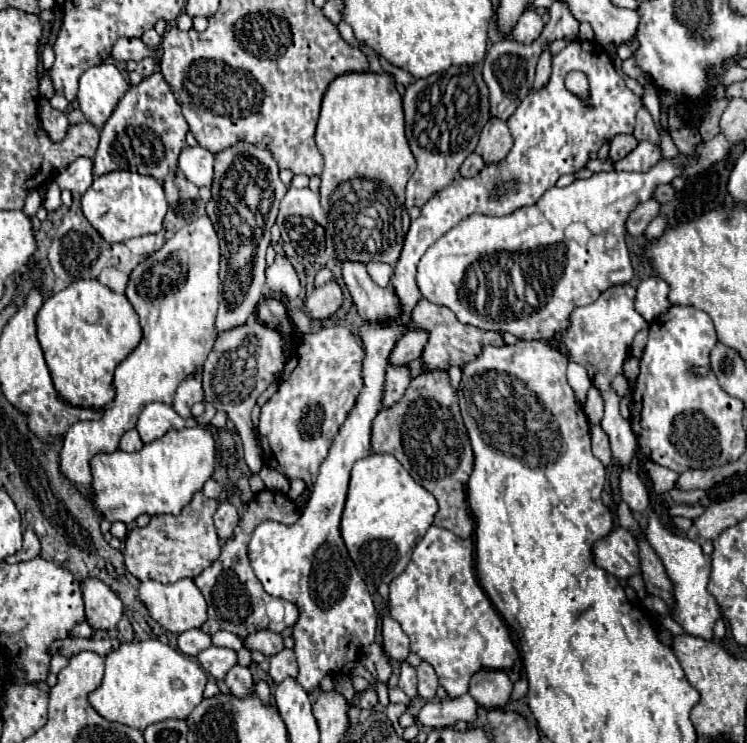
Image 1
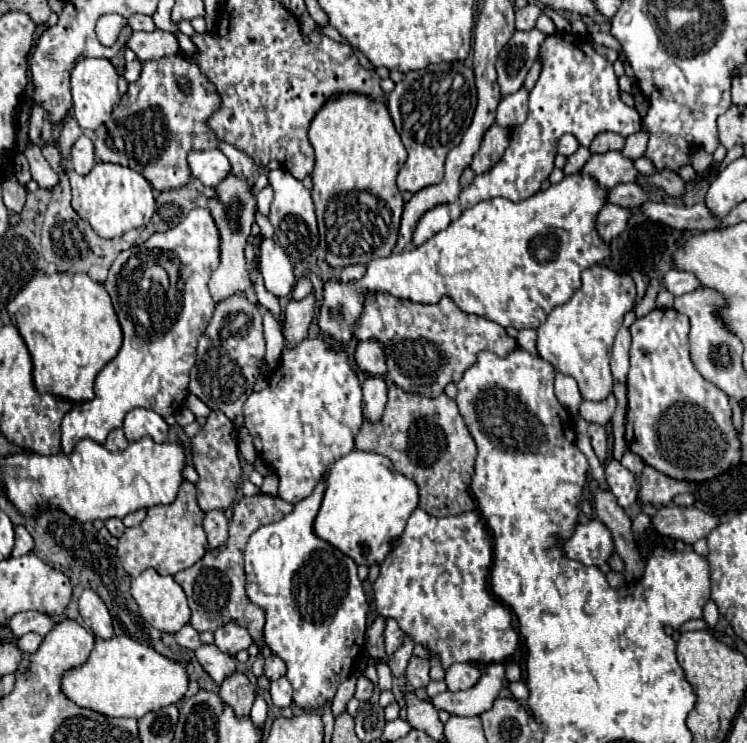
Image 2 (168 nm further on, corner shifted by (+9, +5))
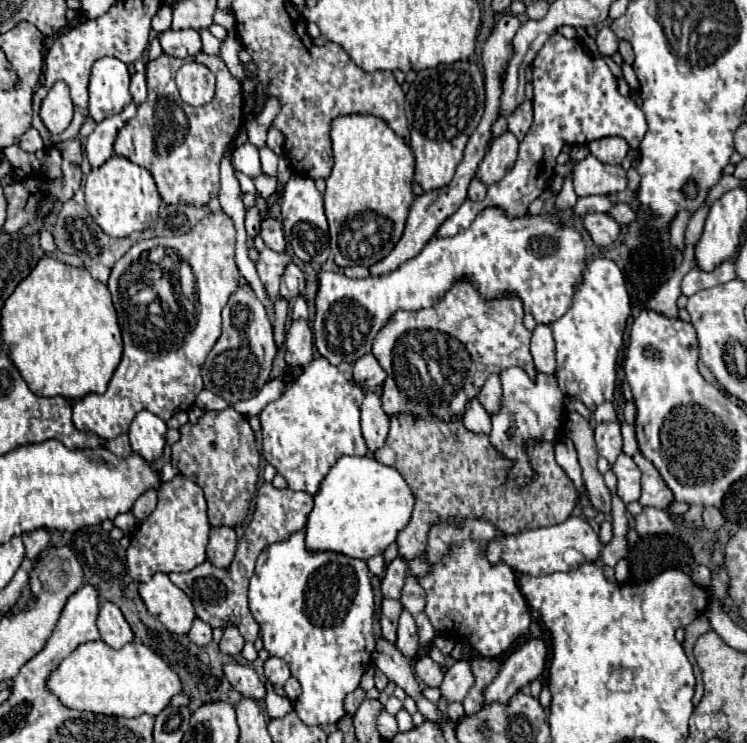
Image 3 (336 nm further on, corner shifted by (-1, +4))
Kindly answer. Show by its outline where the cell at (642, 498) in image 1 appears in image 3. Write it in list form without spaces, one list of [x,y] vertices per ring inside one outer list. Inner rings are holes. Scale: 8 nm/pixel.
[[[620,454],[612,466],[612,472],[618,478],[618,496],[624,504],[640,498],[640,470],[628,454]]]

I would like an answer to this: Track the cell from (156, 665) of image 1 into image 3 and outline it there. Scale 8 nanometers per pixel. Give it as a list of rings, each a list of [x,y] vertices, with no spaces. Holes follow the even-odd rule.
[[[102,640],[80,644],[50,674],[46,686],[64,706],[72,710],[124,718],[134,718],[140,714],[156,716],[168,706],[172,696],[182,692],[180,678],[156,652],[144,644],[130,642],[124,648],[114,650]]]

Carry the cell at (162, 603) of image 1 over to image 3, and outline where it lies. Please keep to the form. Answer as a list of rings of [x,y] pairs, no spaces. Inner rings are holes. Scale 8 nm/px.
[[[158,572],[150,582],[138,584],[138,594],[146,604],[146,610],[156,616],[170,632],[186,634],[196,618],[190,598],[174,586],[166,574]]]

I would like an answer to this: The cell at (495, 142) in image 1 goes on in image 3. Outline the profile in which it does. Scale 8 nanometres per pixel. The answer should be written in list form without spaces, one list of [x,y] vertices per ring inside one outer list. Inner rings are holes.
[[[504,132],[500,138],[496,138],[484,156],[484,160],[478,166],[476,178],[490,186],[498,180],[502,180],[512,168],[518,158],[518,140],[512,132]]]

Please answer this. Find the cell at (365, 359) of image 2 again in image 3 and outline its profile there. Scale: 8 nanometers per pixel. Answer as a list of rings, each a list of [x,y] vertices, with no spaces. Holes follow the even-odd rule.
[[[372,354],[358,358],[358,362],[354,364],[354,382],[358,382],[358,386],[366,390],[374,390],[384,382],[384,378],[386,372],[380,368],[378,360]]]

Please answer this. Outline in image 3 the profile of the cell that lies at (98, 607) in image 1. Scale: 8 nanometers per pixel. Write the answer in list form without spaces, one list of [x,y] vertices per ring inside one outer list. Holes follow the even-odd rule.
[[[104,602],[100,606],[100,614],[98,614],[98,630],[100,630],[100,638],[110,646],[110,648],[122,648],[124,644],[134,640],[134,632],[128,626],[124,614],[120,612],[120,608],[112,602]]]

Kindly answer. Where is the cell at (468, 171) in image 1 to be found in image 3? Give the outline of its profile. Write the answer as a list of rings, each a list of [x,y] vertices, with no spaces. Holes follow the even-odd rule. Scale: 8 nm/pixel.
[[[474,178],[470,182],[470,188],[468,188],[468,198],[474,202],[480,202],[484,196],[486,196],[486,186],[478,178]]]

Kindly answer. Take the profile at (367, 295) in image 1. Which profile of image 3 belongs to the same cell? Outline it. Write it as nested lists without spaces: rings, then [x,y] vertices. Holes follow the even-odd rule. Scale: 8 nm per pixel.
[[[462,278],[454,282],[454,286],[430,308],[418,312],[396,312],[388,326],[384,326],[372,342],[372,354],[378,364],[386,370],[386,380],[382,384],[382,408],[388,416],[394,414],[414,414],[420,418],[442,418],[450,422],[460,418],[472,398],[476,398],[490,374],[500,374],[510,366],[518,366],[534,378],[536,368],[530,356],[530,336],[532,332],[522,322],[524,310],[522,302],[516,294],[508,294],[506,298],[484,300],[478,290],[474,290],[472,282]]]

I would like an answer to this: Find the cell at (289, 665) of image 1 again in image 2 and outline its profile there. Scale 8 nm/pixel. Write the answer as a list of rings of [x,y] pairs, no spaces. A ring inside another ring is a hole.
[[[268,655],[266,657],[266,663],[264,663],[264,675],[274,681],[274,679],[280,679],[282,675],[286,675],[286,663],[276,657],[276,655]]]

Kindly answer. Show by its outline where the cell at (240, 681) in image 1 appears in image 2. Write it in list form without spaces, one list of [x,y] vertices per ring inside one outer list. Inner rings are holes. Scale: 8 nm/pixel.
[[[240,671],[232,673],[230,677],[224,679],[224,683],[220,685],[220,697],[224,703],[228,703],[236,715],[248,715],[254,703],[254,687],[248,681],[248,677]]]

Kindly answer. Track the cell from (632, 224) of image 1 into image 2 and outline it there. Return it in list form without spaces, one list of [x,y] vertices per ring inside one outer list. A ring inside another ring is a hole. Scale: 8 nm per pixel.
[[[606,203],[604,209],[598,213],[598,219],[596,219],[596,229],[600,233],[600,237],[608,243],[610,239],[618,237],[626,225],[628,225],[628,219],[630,219],[630,209],[624,209],[620,205],[612,205],[612,203]]]

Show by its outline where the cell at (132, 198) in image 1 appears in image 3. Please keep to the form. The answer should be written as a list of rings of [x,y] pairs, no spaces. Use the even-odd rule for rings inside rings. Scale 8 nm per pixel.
[[[116,154],[86,176],[84,192],[90,216],[112,238],[124,238],[132,232],[142,232],[150,228],[162,204],[152,174],[146,168],[130,162],[128,158]]]

